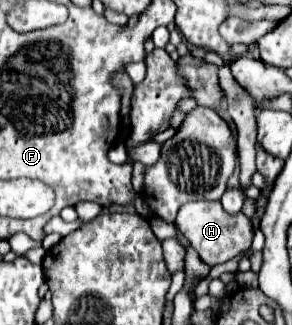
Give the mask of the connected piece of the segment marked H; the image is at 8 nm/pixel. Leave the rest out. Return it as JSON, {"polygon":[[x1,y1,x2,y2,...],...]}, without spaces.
{"polygon":[[187,202,175,220,179,232,191,242,191,246,199,252,201,260,209,266,223,264,241,252,251,248,255,230,253,222,247,216,227,216,221,202]]}

